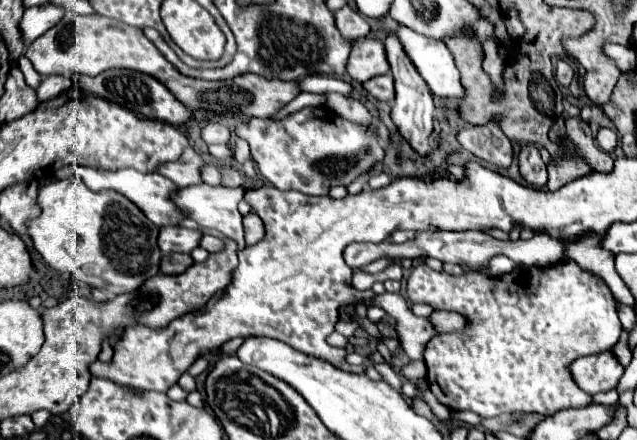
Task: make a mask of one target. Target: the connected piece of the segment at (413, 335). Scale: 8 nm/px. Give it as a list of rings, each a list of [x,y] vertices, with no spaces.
[[[385,292],[383,296],[373,296],[373,298],[363,298],[359,302],[355,302],[353,306],[379,306],[381,310],[385,310],[389,316],[393,316],[395,322],[395,330],[399,336],[399,342],[405,350],[405,354],[409,356],[409,360],[423,360],[423,350],[425,344],[429,342],[431,336],[435,336],[431,324],[427,318],[417,318],[415,314],[411,316],[411,310],[407,300],[401,294],[389,294]]]

